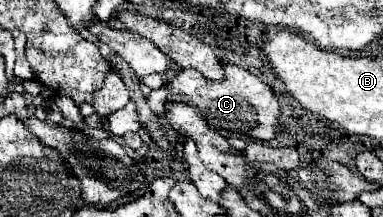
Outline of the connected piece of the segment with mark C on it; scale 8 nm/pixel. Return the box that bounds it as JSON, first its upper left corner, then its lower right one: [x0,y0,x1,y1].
[148,64,280,140]

